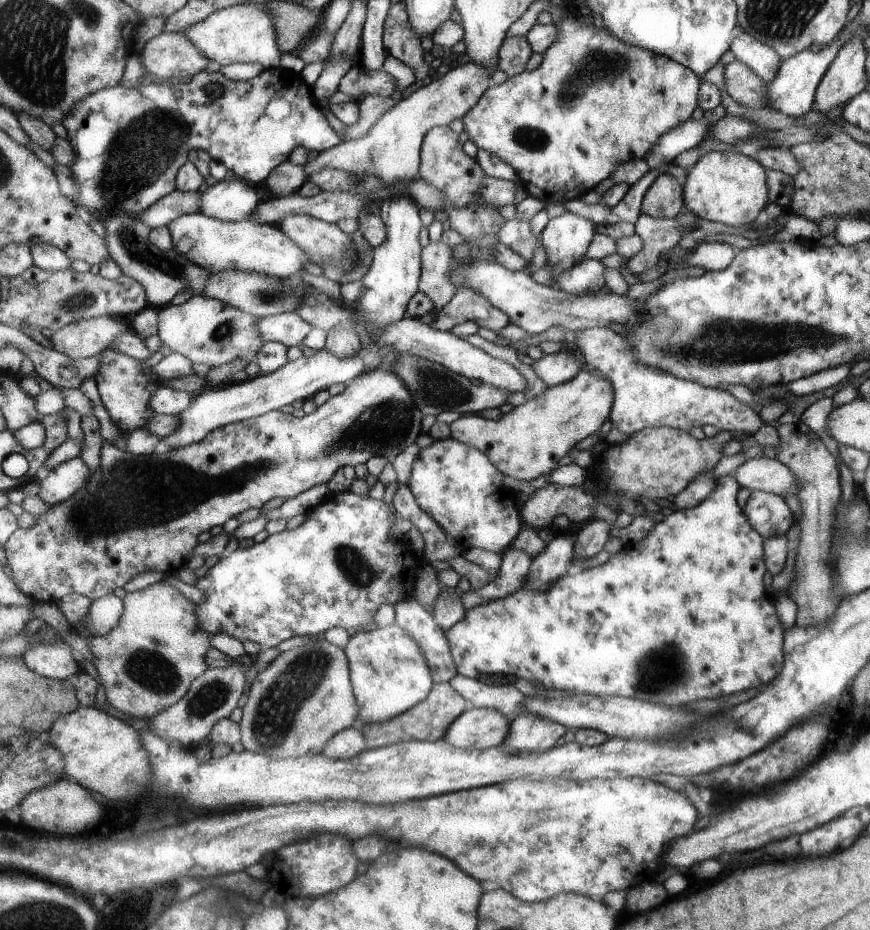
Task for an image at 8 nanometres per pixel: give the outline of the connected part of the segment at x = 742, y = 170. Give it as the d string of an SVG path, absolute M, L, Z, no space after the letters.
M711 151L687 171L684 196L686 206L699 219L712 220L731 226L755 222L755 216L767 204L765 170L751 156L726 151Z

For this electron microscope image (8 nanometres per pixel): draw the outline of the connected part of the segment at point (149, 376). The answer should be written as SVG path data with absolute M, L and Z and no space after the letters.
M111 347L100 353L101 366L95 376L97 388L104 406L107 408L115 424L127 432L145 427L157 414L151 406L152 396L161 388L160 380L153 371L146 369L138 358L123 354Z

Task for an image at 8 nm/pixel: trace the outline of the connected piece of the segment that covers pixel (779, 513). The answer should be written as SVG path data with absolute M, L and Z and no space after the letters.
M750 491L742 508L749 523L763 538L785 535L795 518L783 497L765 491Z

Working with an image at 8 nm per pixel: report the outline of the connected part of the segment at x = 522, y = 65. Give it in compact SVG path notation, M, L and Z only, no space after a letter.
M526 35L509 36L501 47L497 69L505 72L508 77L521 74L526 70L527 62L533 56L533 52L534 48Z

